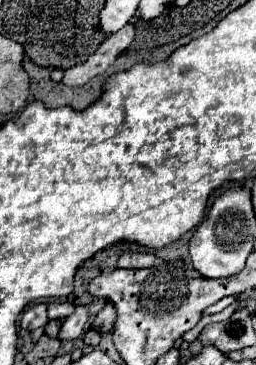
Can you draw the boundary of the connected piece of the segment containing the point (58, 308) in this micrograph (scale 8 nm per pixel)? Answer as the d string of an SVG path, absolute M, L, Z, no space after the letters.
M50 303L48 305L48 319L64 319L74 311L72 303Z

